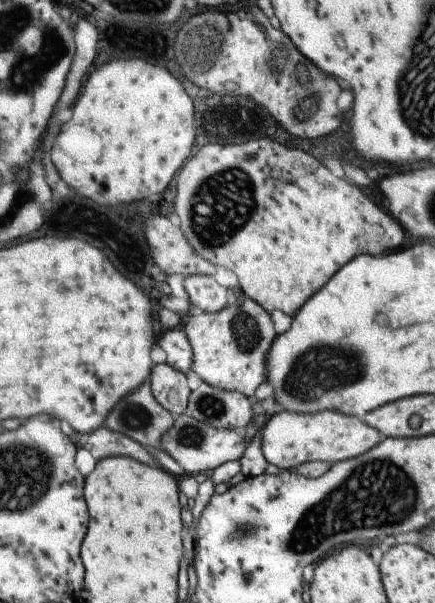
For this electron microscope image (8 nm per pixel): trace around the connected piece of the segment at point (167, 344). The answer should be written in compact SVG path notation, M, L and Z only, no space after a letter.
M182 327L161 331L158 345L167 355L166 363L184 373L188 373L190 369L193 371L195 353Z

